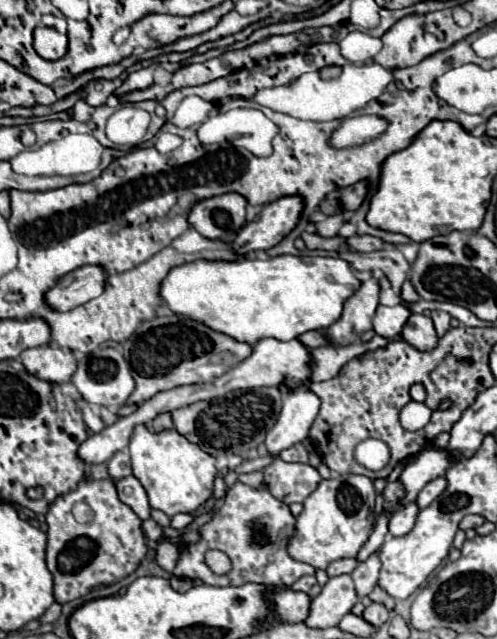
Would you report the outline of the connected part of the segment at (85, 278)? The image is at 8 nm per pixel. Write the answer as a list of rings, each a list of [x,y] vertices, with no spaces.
[[[81,266],[65,274],[57,286],[45,292],[45,304],[57,312],[69,312],[103,292],[105,272],[101,266]]]

